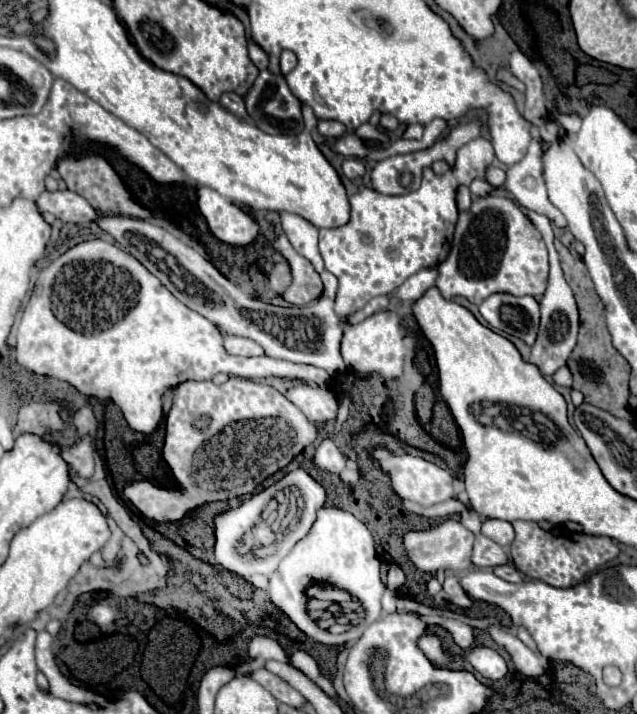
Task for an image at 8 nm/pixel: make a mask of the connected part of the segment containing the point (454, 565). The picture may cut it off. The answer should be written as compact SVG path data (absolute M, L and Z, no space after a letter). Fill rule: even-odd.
M454 518L444 520L442 524L430 528L430 530L420 530L420 532L406 532L404 534L404 548L412 564L422 570L422 572L436 572L436 570L468 570L474 568L470 556L472 556L472 544L474 544L474 534L466 532L462 524Z

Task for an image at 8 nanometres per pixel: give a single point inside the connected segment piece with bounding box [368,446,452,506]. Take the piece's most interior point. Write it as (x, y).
(412, 477)

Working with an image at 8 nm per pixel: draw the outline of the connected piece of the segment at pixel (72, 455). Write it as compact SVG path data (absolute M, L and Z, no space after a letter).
M84 438L80 442L76 442L74 446L62 450L64 460L70 464L70 472L90 478L94 474L94 458L92 458L92 446L90 442Z

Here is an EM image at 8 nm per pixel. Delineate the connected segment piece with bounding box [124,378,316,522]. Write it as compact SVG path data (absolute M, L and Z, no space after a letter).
M230 378L220 386L210 380L188 380L176 386L174 404L166 418L164 460L180 486L178 496L162 498L162 488L148 480L130 482L124 496L150 520L182 520L198 504L252 492L314 440L316 426L272 386L244 378Z

